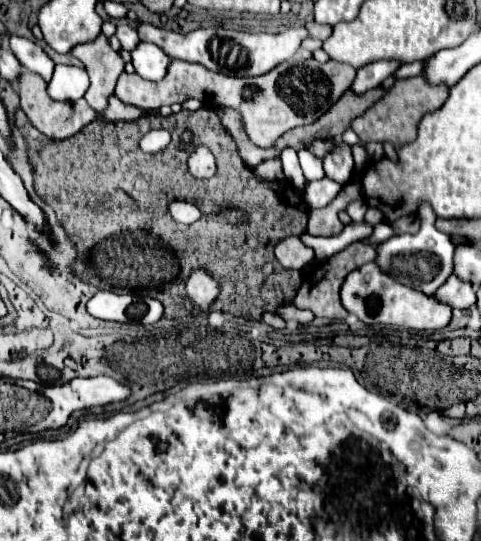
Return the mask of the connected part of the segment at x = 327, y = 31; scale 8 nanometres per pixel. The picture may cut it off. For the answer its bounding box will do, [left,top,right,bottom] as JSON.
[305,21,331,41]

